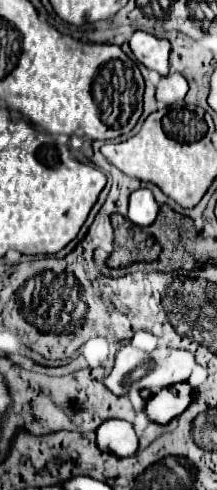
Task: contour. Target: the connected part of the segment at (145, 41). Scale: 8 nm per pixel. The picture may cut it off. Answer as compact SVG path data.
M135 31L131 41L131 51L133 55L147 67L153 69L161 75L169 73L169 51L171 51L171 43L167 39L157 39L151 33L145 31Z

